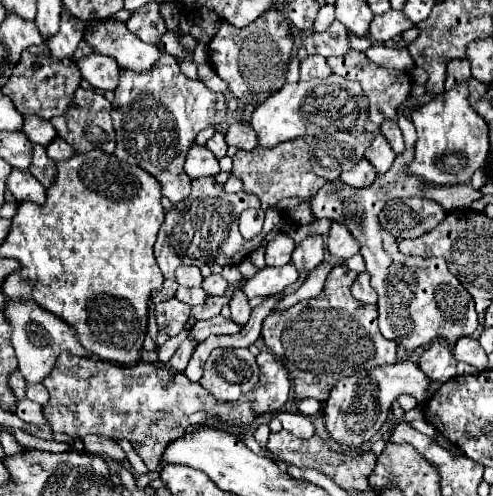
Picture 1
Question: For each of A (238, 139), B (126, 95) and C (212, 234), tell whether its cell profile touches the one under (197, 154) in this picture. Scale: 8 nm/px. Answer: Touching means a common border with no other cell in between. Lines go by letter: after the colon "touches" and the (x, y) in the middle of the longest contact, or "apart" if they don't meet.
A: apart
B: touches (184, 160)
C: touches (203, 176)

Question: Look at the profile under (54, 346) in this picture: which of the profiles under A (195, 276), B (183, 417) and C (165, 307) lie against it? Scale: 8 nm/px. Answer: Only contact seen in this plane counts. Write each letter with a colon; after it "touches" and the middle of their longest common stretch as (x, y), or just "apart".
A: apart
B: touches (61, 354)
C: apart

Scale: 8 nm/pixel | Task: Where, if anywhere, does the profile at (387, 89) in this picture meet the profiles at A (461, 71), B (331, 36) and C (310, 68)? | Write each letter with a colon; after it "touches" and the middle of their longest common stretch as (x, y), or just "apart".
A: apart
B: touches (339, 55)
C: touches (329, 65)

